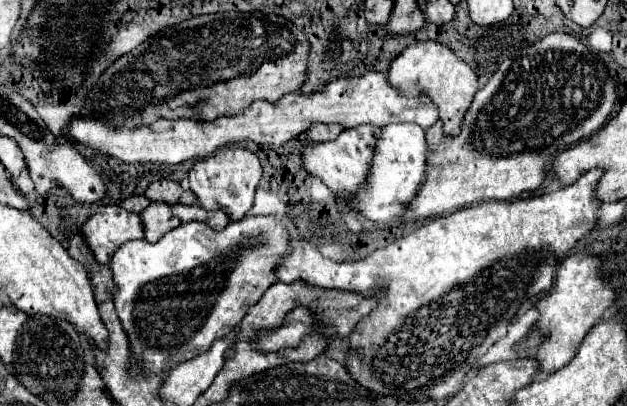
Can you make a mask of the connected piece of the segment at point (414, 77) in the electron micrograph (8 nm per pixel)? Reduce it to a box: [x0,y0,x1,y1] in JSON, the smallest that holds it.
[389,41,479,135]

